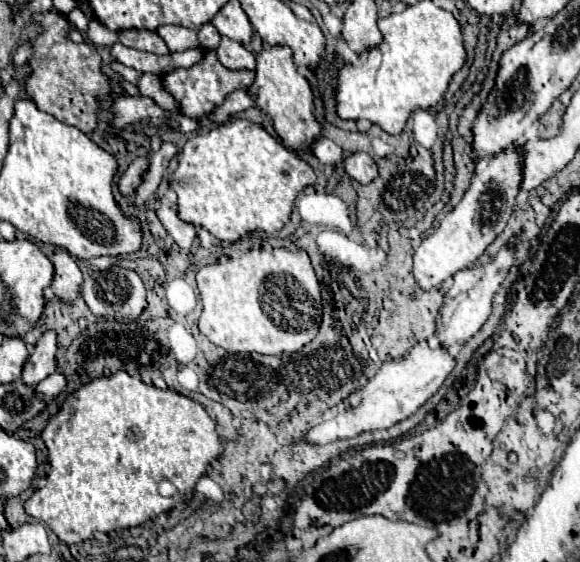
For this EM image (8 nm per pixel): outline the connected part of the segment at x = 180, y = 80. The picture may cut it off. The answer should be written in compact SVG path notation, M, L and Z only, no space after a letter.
M204 49L202 59L198 63L194 63L192 67L188 67L188 69L182 69L182 67L168 69L162 75L162 87L166 89L166 93L170 93L178 101L178 107L180 107L182 115L186 115L186 117L204 117L214 107L218 107L230 91L250 87L252 79L254 79L254 71L226 69L220 63L220 59L216 55L216 49Z

